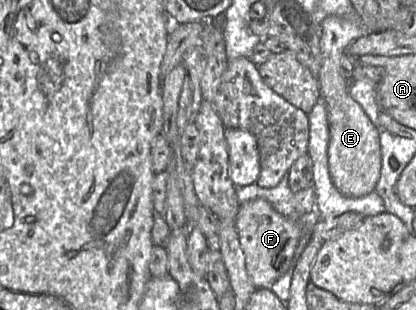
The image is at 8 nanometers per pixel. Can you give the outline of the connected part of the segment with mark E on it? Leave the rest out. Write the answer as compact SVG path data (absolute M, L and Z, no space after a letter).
M328 16L321 23L321 52L322 67L318 75L320 99L325 103L329 122L330 140L328 146L328 167L333 185L345 197L359 198L375 192L381 170L381 147L379 134L361 106L349 94L347 81L340 73L342 55L347 52L348 46L358 38L369 33L364 25L357 25L339 16Z

